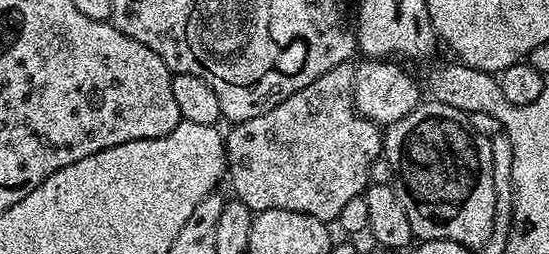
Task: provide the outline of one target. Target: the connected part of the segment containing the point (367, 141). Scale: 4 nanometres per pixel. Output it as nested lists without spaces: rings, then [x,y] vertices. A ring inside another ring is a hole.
[[[350,62],[333,65],[333,69],[329,69],[329,73],[317,77],[317,81],[305,85],[305,89],[297,89],[297,93],[293,93],[293,97],[285,97],[285,101],[281,101],[281,105],[273,105],[273,109],[269,109],[269,113],[261,113],[261,117],[249,117],[249,121],[234,124],[230,128],[232,131],[228,130],[225,135],[225,169],[229,174],[229,179],[231,175],[231,187],[235,190],[234,198],[238,202],[244,203],[253,213],[268,211],[269,209],[289,209],[293,213],[305,213],[309,217],[317,217],[322,223],[326,224],[338,220],[341,209],[353,197],[362,195],[367,190],[373,161],[380,159],[383,154],[383,131],[380,124],[373,122],[372,119],[366,119],[357,110],[353,97],[354,88],[355,67]]]

